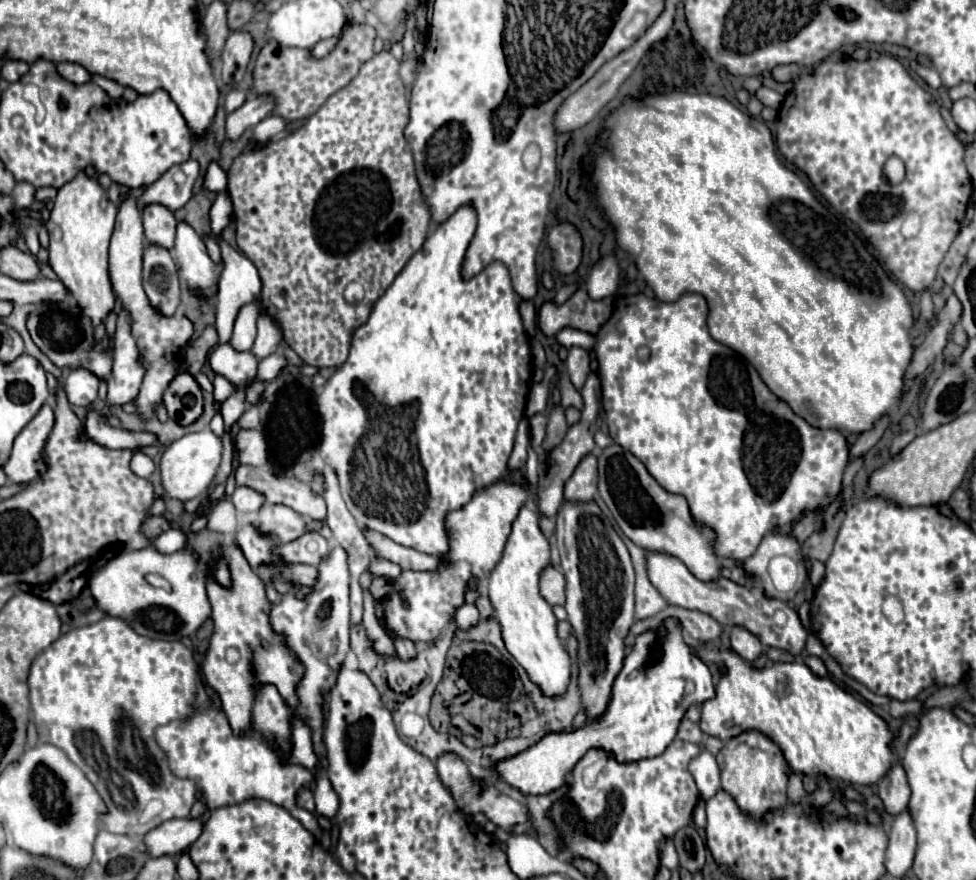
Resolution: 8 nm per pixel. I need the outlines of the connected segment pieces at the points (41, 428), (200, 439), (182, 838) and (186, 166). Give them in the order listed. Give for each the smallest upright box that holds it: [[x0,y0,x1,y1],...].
[[3,404,55,484],[159,430,223,502],[147,818,203,856],[137,160,199,212]]

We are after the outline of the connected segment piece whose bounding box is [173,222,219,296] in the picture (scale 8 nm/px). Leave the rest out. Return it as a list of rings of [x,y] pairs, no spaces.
[[[187,222],[177,224],[177,238],[175,238],[173,254],[179,262],[181,278],[191,288],[199,288],[207,296],[217,292],[219,266],[211,262],[201,236]]]

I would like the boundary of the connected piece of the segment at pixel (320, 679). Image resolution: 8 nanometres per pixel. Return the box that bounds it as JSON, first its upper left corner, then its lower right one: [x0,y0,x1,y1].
[271,546,349,766]

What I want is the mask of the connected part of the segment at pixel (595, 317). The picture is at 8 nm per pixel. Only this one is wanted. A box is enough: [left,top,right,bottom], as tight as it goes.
[539,288,613,336]

